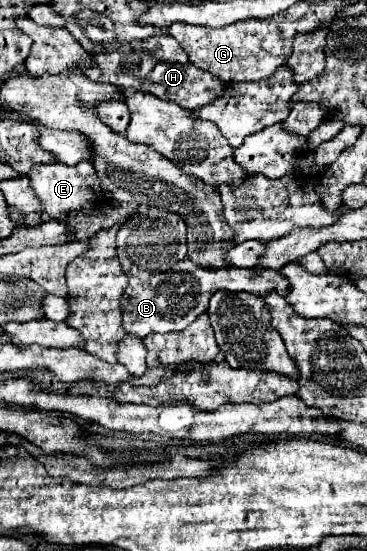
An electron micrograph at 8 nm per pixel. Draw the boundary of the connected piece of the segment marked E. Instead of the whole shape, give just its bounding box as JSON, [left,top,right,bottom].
[27,161,101,219]

